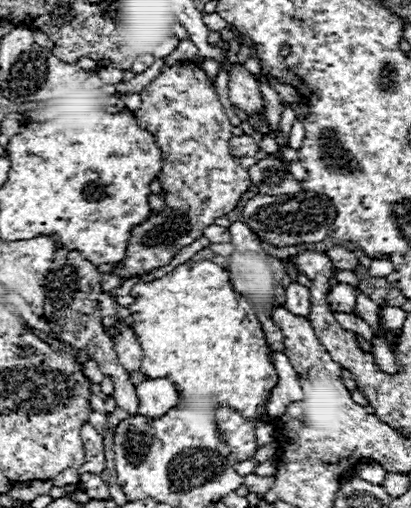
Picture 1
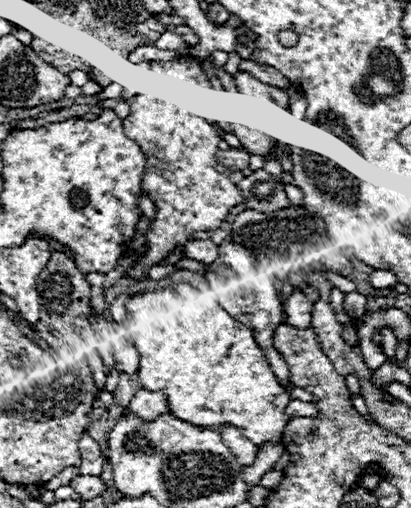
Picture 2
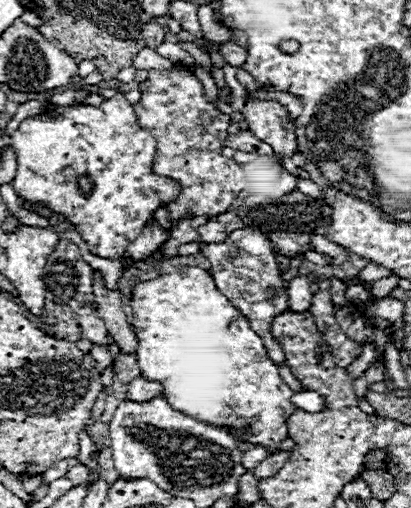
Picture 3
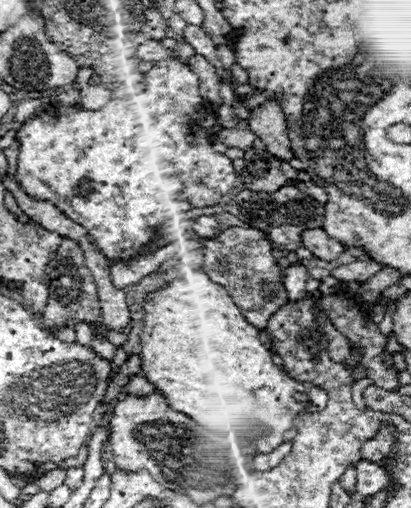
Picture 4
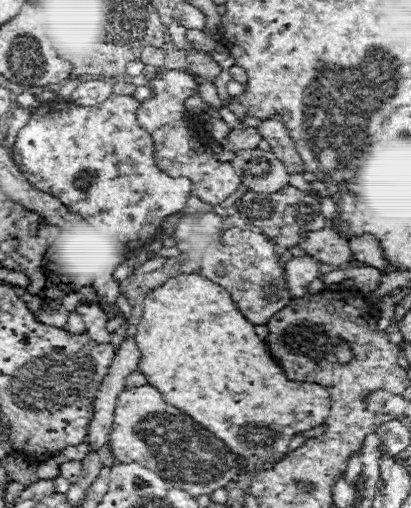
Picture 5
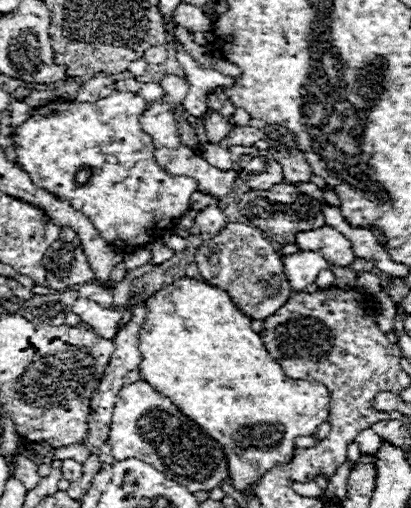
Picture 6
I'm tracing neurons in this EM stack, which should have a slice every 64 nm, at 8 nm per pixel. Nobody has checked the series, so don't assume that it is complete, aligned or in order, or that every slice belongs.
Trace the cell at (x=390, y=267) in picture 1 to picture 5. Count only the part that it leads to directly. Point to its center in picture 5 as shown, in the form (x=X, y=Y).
(x=367, y=278)

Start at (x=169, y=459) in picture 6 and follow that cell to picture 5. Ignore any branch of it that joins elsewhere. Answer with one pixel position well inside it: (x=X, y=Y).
(x=146, y=430)

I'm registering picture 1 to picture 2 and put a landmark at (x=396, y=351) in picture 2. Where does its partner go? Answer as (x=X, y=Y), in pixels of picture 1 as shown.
(x=386, y=345)

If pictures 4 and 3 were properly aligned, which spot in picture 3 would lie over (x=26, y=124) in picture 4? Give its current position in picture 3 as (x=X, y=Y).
(x=24, y=122)

